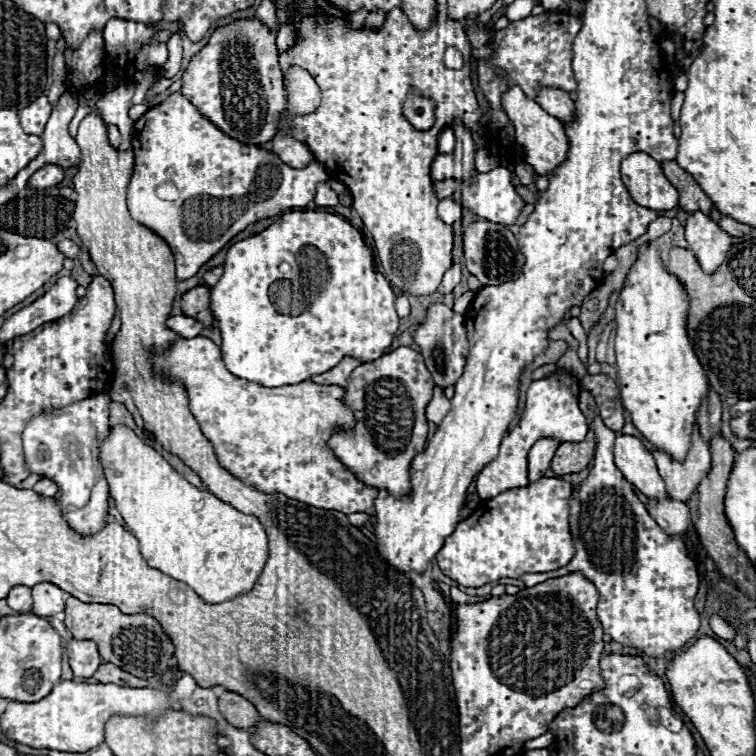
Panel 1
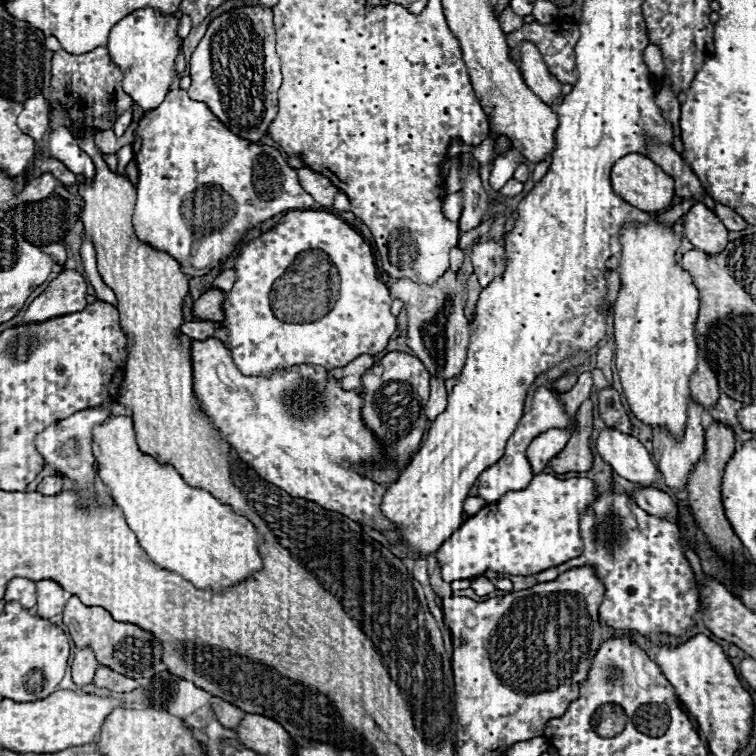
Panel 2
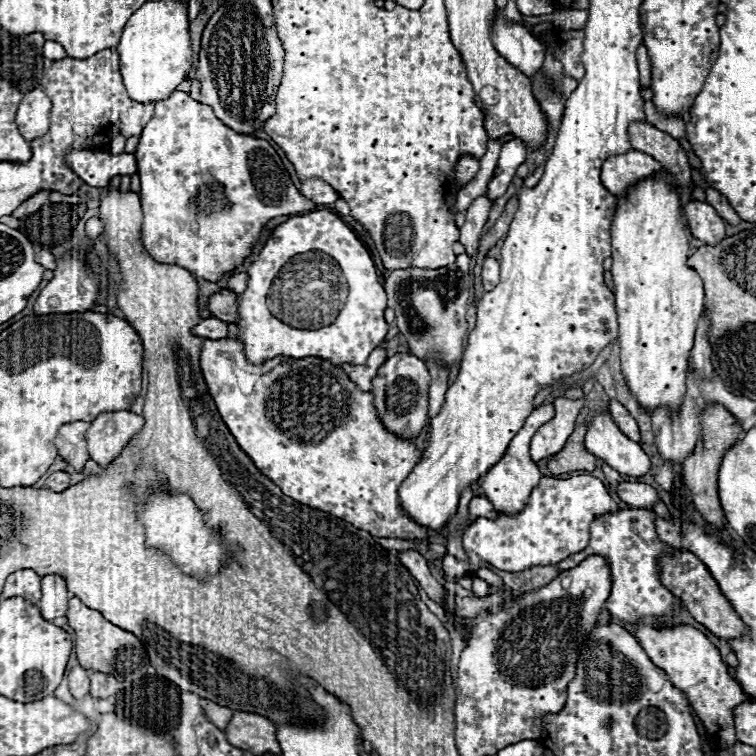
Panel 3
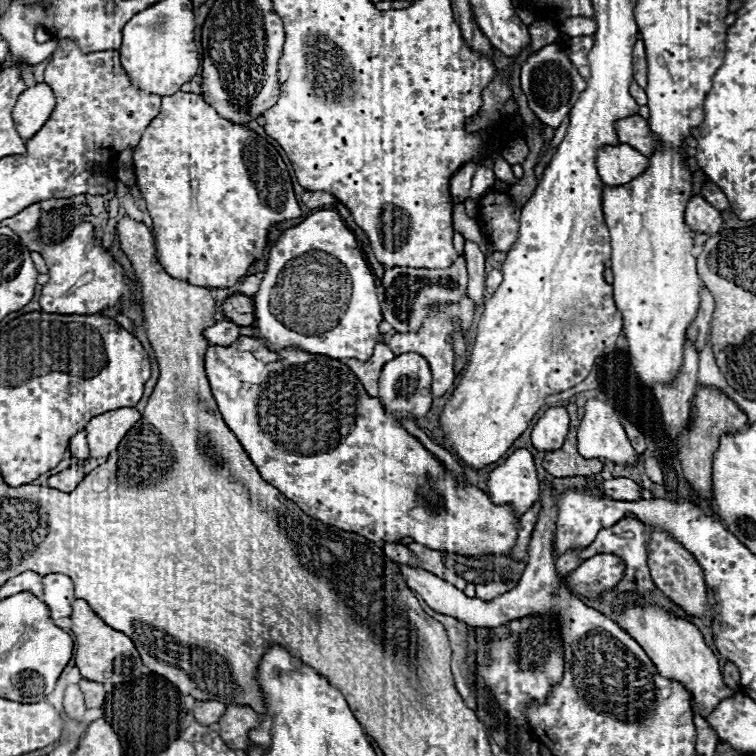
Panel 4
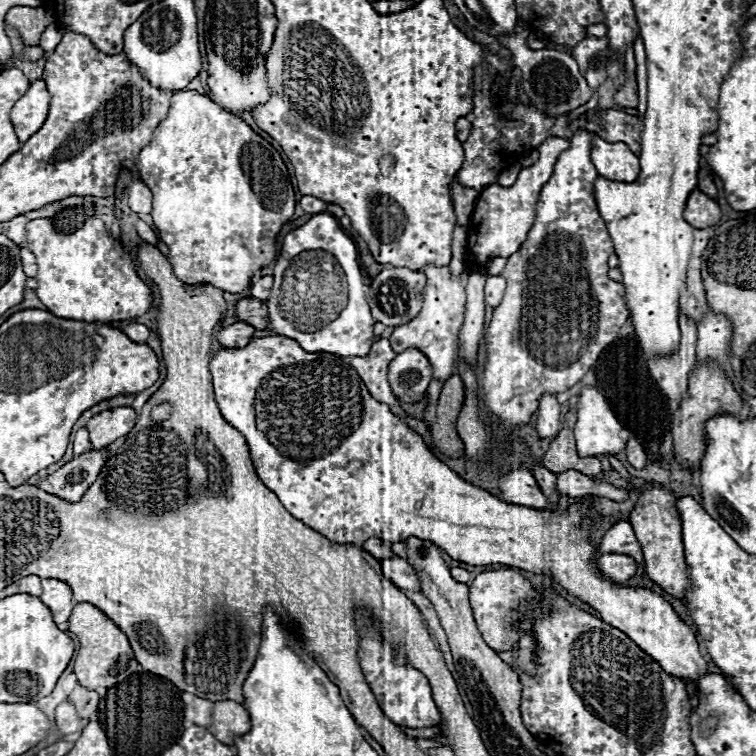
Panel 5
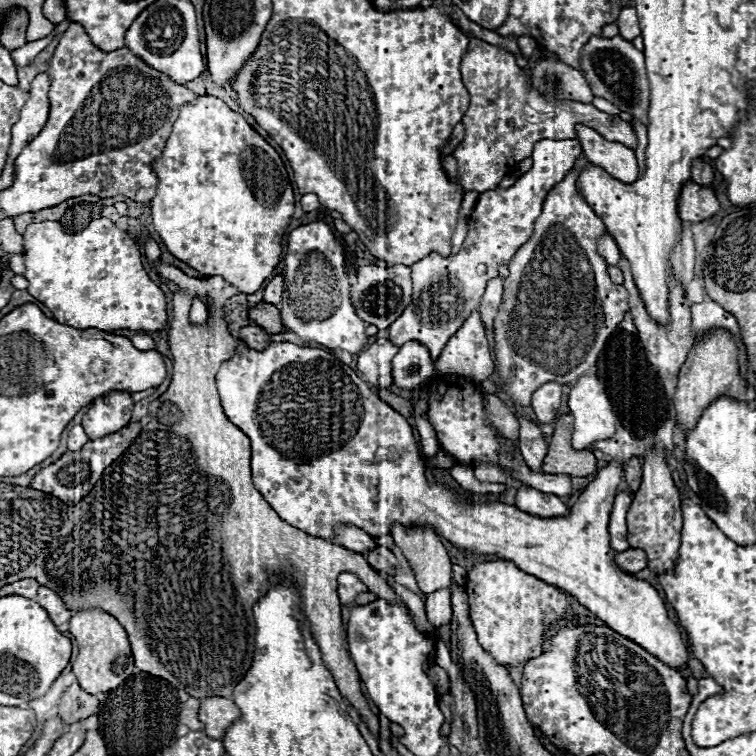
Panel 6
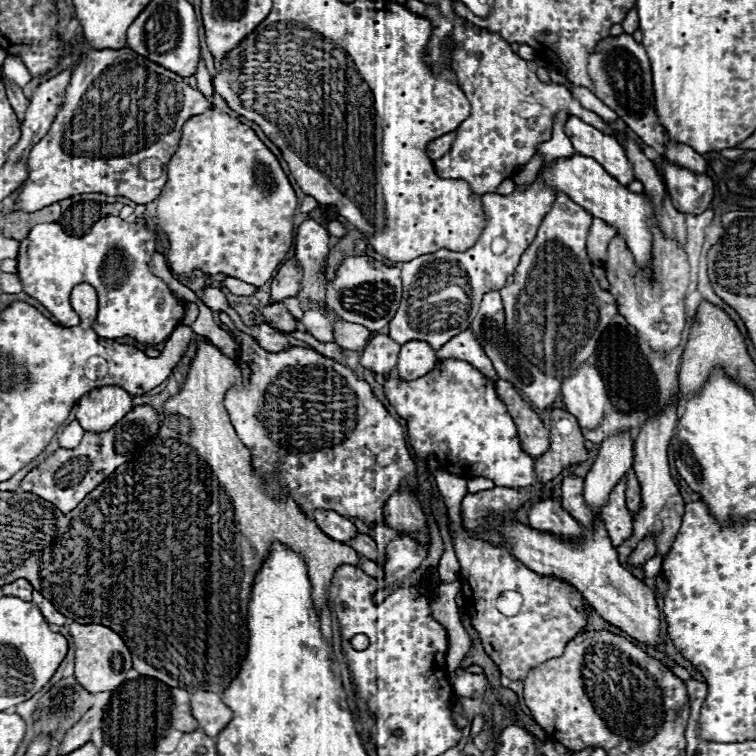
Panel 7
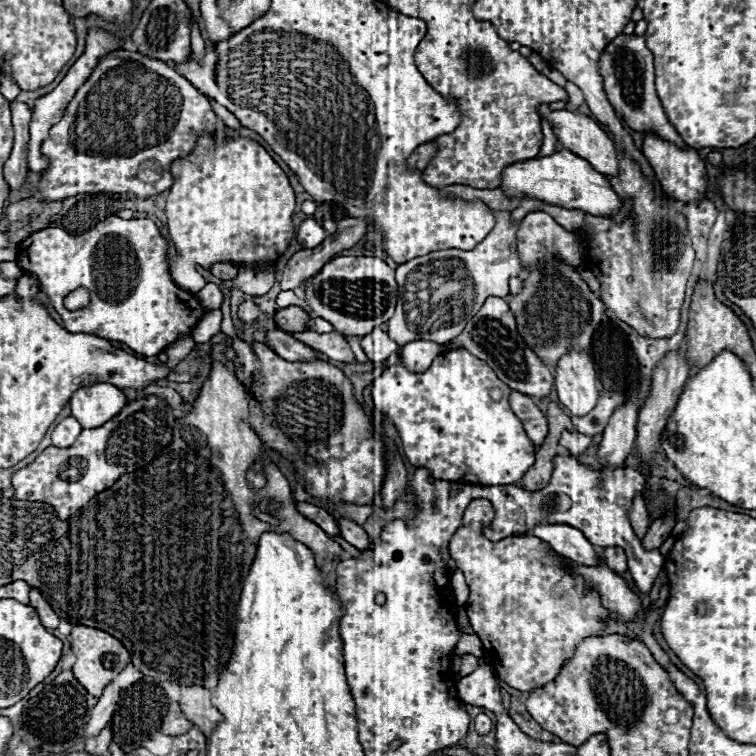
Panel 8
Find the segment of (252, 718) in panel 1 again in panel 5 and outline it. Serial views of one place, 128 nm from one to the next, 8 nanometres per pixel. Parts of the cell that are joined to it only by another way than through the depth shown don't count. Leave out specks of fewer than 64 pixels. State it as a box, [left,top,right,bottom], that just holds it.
[184,698,214,726]

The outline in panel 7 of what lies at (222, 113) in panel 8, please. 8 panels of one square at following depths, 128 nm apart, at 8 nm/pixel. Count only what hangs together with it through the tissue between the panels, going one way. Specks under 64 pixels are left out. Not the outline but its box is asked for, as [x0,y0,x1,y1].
[196,58,212,96]

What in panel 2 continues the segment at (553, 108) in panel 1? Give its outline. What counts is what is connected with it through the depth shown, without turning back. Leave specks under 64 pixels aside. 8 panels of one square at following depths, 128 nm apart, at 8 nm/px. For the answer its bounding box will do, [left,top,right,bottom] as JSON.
[520,42,562,106]

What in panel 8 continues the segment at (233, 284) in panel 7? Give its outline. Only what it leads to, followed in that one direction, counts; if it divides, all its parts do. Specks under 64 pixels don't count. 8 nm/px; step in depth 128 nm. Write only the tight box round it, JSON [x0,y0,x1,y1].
[232,266,276,296]

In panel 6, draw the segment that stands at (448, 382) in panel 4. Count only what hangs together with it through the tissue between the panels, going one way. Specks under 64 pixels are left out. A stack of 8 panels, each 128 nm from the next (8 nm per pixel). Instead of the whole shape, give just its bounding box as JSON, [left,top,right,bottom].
[388,138,582,362]

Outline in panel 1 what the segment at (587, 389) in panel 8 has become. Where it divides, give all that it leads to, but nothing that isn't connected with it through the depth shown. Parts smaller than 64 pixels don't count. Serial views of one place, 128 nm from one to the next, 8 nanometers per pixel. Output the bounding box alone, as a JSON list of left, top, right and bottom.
[614,434,668,500]

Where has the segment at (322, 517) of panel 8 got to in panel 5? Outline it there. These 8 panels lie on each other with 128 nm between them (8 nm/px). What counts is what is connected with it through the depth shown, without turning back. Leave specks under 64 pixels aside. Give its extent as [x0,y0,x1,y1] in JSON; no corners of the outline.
[364,538,396,560]

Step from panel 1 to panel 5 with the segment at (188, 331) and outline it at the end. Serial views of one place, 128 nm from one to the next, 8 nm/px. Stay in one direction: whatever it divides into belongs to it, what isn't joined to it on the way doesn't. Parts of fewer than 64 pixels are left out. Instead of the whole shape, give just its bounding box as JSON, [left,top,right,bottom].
[216,322,254,348]

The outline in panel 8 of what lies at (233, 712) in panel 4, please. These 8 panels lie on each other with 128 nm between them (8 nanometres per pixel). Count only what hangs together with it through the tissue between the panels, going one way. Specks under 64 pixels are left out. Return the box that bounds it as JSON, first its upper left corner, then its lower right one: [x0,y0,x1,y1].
[178,686,224,736]

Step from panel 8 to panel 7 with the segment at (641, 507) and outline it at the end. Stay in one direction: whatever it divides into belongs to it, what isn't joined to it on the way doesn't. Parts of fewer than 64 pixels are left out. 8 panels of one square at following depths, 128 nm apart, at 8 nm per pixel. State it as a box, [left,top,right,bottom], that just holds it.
[626,470,640,516]

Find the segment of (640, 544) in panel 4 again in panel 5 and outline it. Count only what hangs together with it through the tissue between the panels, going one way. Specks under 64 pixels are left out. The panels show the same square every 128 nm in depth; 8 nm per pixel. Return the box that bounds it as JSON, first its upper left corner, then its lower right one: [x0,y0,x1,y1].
[598,520,644,576]

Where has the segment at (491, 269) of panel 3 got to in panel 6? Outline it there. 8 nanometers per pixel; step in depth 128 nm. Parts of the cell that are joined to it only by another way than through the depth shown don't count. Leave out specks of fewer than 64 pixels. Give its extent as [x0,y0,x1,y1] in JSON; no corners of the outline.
[480,278,504,334]

